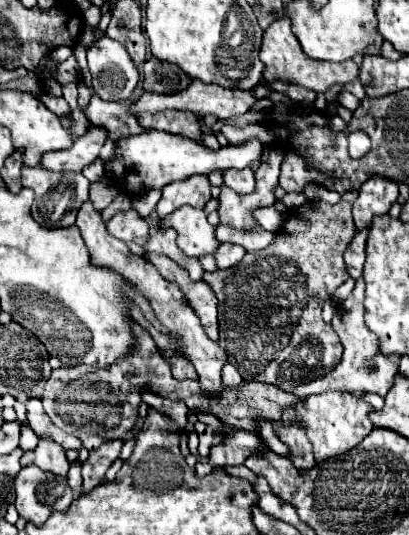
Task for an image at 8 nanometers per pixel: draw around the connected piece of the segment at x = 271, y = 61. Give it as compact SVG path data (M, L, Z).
M287 17L273 21L265 33L263 33L263 43L261 43L261 61L265 63L263 79L265 83L273 81L285 81L285 83L295 83L307 89L313 89L317 93L325 93L331 85L341 83L347 85L357 79L359 69L355 61L341 61L341 63L329 63L329 61L315 61L299 49L299 41L295 41L295 35L291 33L291 21Z

